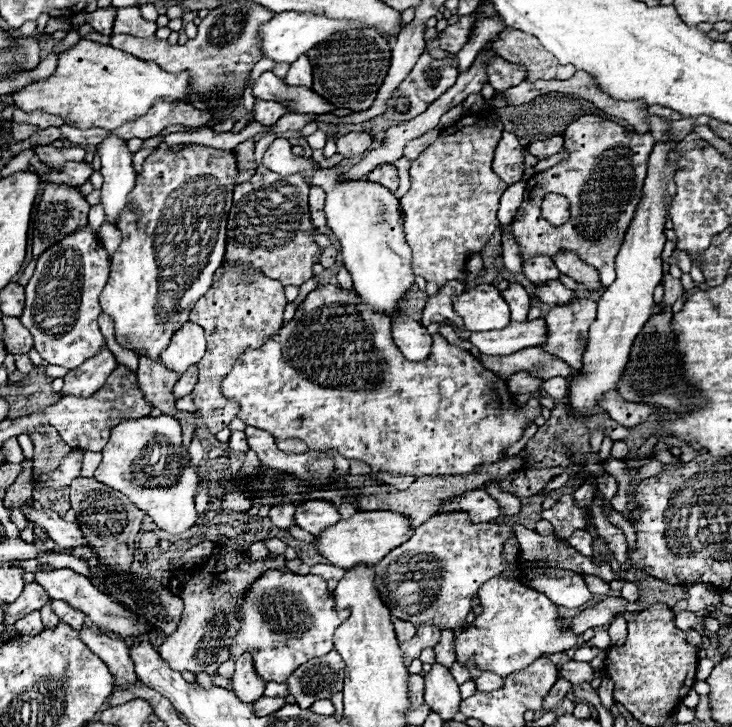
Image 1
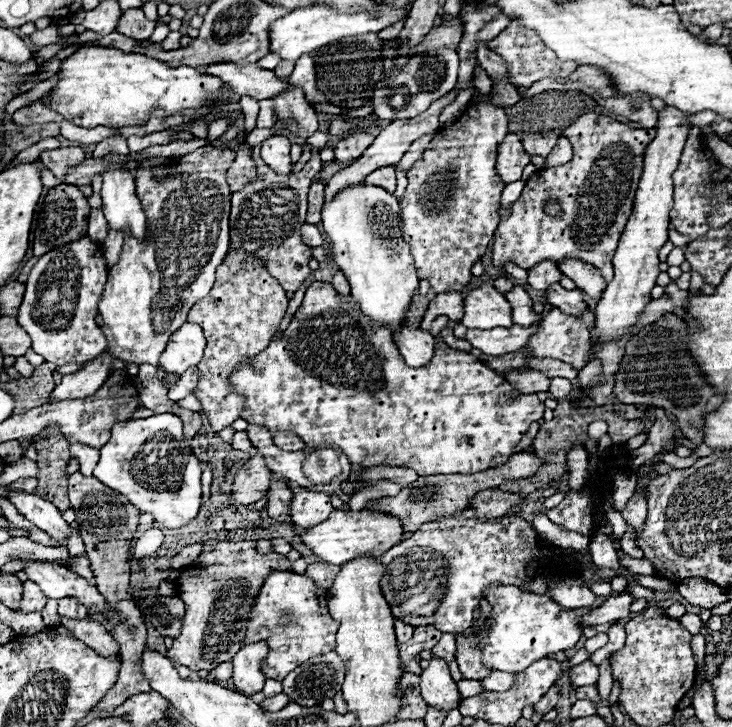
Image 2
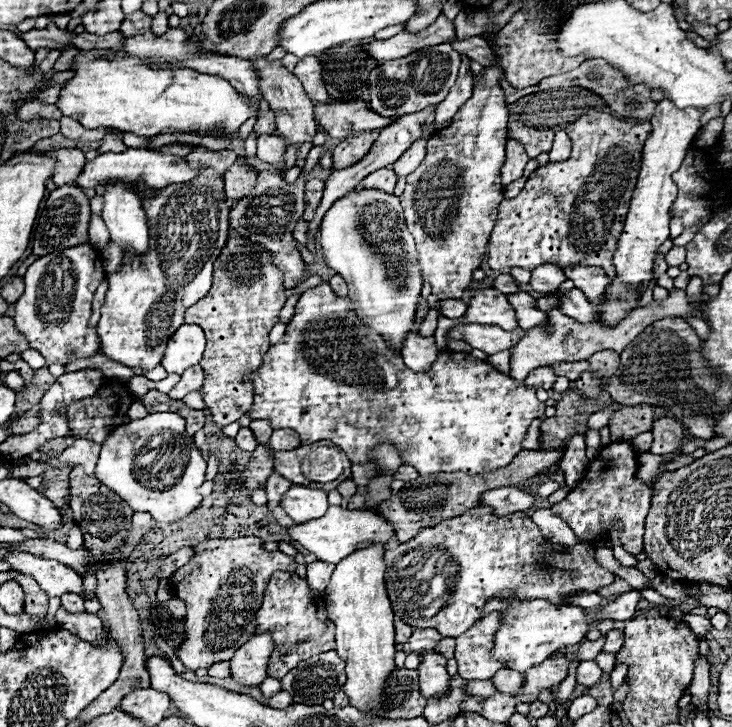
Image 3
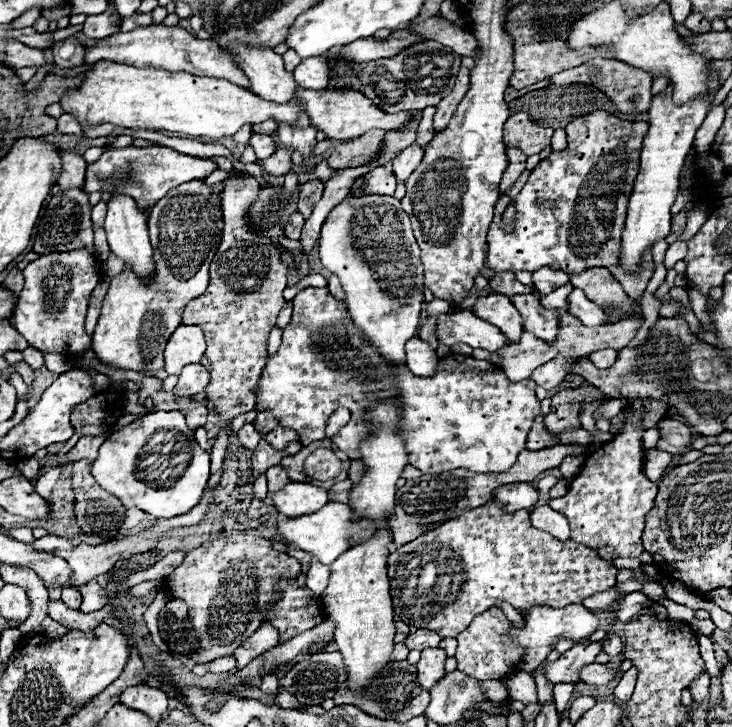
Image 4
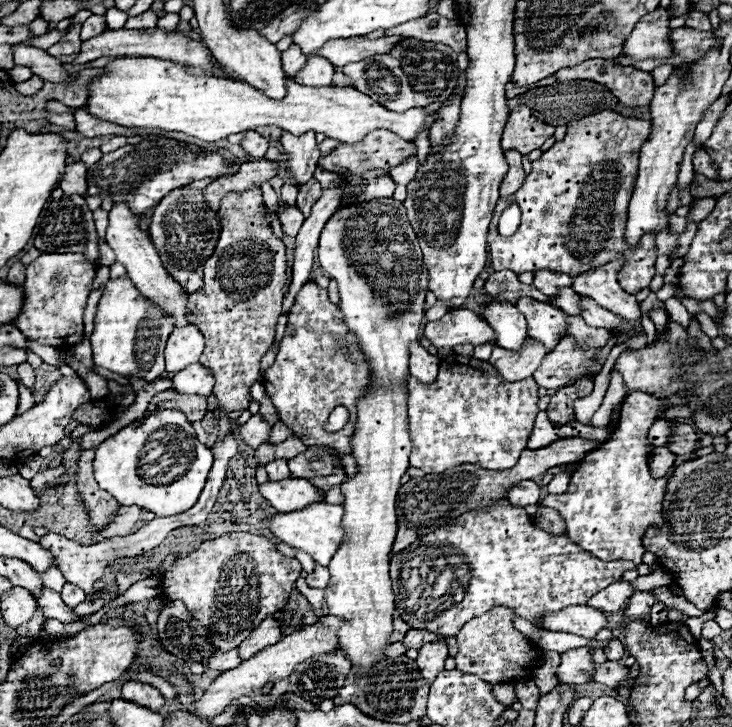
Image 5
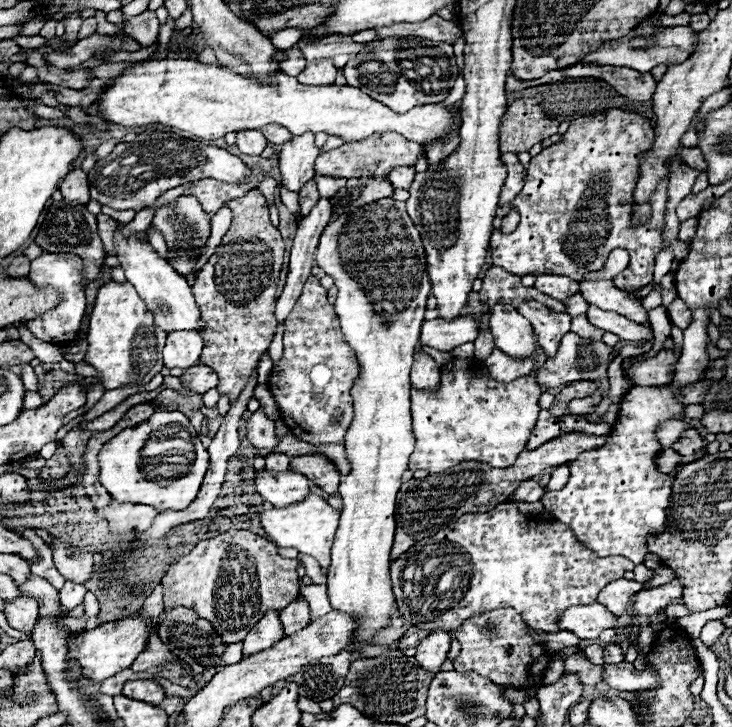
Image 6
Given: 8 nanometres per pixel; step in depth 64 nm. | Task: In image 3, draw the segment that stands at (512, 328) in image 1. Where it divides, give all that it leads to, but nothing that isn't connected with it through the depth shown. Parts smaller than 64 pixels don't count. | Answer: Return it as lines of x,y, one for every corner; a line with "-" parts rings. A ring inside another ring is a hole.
456,322
456,326
452,330
448,330
446,336
454,338
454,340
464,340
472,348
484,350
488,356
492,356
492,354
514,348
526,336
526,332
522,328
516,328
514,332
508,332
508,330
502,330
502,328
496,328
496,326

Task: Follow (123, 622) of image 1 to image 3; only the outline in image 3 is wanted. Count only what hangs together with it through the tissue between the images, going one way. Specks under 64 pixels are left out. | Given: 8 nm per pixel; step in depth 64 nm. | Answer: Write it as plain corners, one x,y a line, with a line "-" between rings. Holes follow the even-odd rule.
12,552
6,556
6,562
12,564
12,570
34,576
34,580
44,588
48,596
62,596
66,592
74,592
78,596
84,594
82,578
68,566
60,564
58,560
46,560
46,558
36,558
32,554
20,554

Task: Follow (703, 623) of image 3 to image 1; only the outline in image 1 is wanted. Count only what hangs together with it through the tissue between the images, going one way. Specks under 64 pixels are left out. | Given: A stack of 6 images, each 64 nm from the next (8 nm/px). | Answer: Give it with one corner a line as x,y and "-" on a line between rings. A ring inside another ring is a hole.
678,612
676,618
674,618
674,622
676,622
676,626
680,630
690,630
690,628
696,626
696,616
692,612

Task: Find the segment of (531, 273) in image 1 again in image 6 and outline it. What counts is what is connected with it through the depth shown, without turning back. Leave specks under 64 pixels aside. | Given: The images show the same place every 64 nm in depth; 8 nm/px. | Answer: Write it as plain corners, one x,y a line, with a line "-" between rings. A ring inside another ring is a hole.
540,274
536,276
536,284
542,294
548,294
556,300
566,300
572,294
578,294
578,282
570,280
568,276
552,276
552,274

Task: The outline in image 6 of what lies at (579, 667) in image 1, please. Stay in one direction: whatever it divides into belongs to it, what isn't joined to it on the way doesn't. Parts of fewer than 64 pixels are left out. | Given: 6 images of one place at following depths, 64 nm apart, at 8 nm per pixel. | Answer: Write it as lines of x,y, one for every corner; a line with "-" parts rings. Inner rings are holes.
628,662
624,664
602,664
604,666
604,678
610,688
624,690
624,692
638,692
638,690
652,690
658,682
656,674
652,670
634,670

